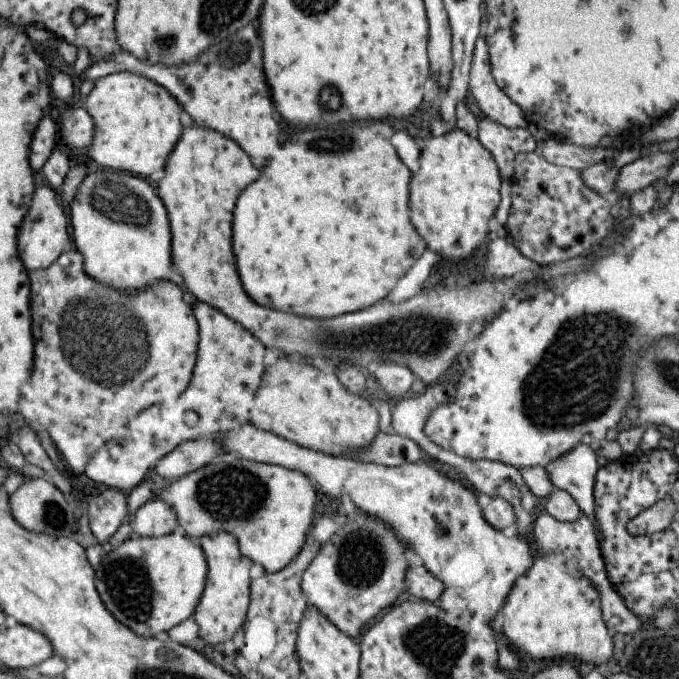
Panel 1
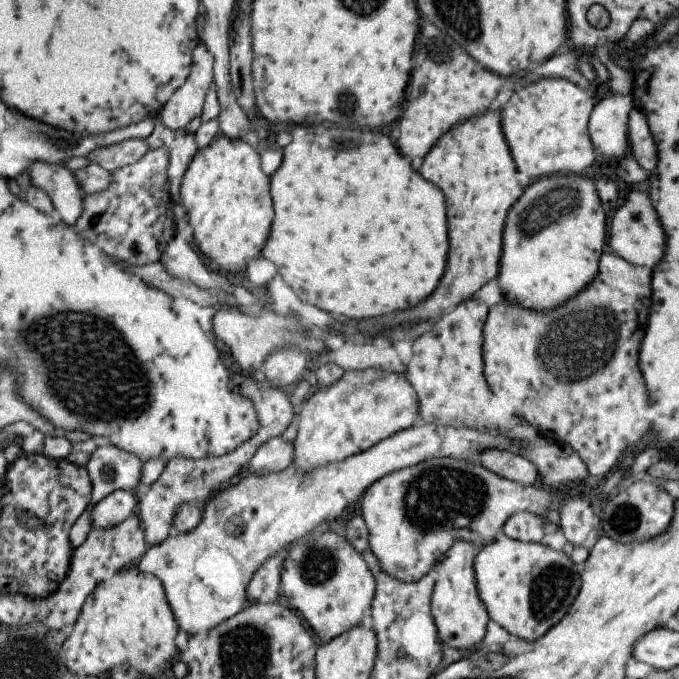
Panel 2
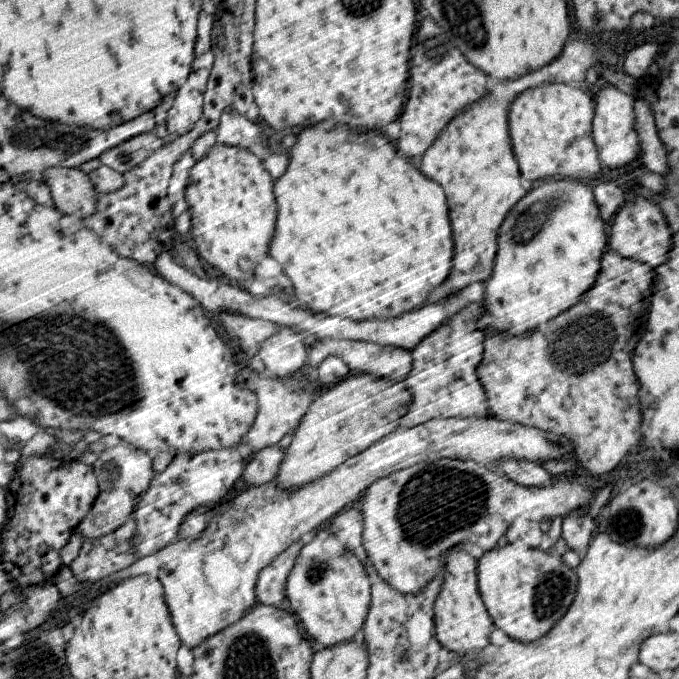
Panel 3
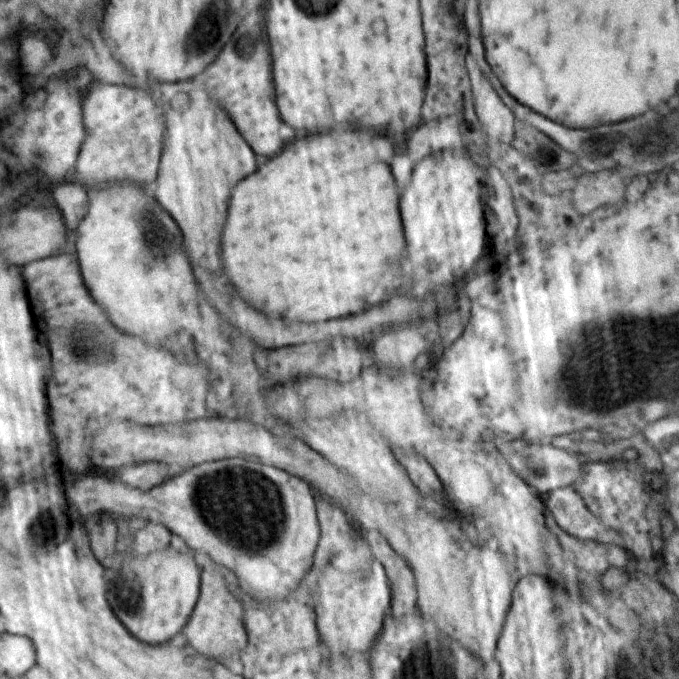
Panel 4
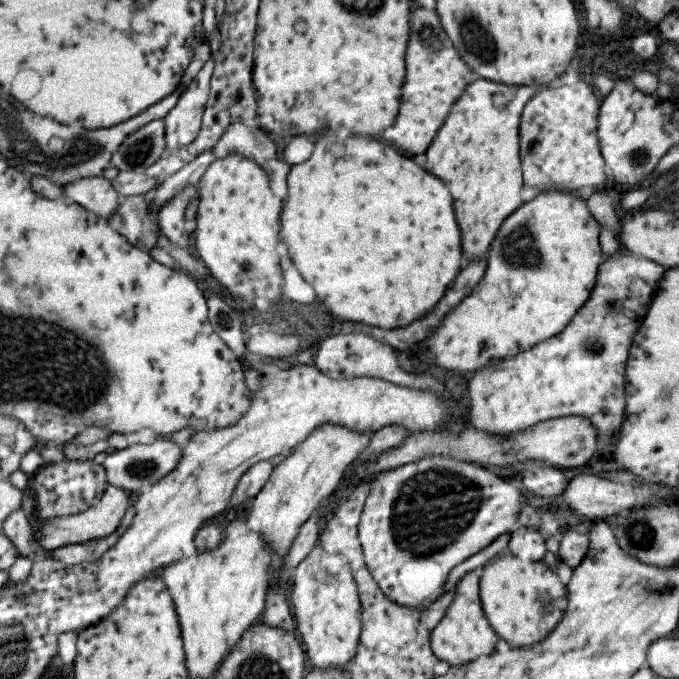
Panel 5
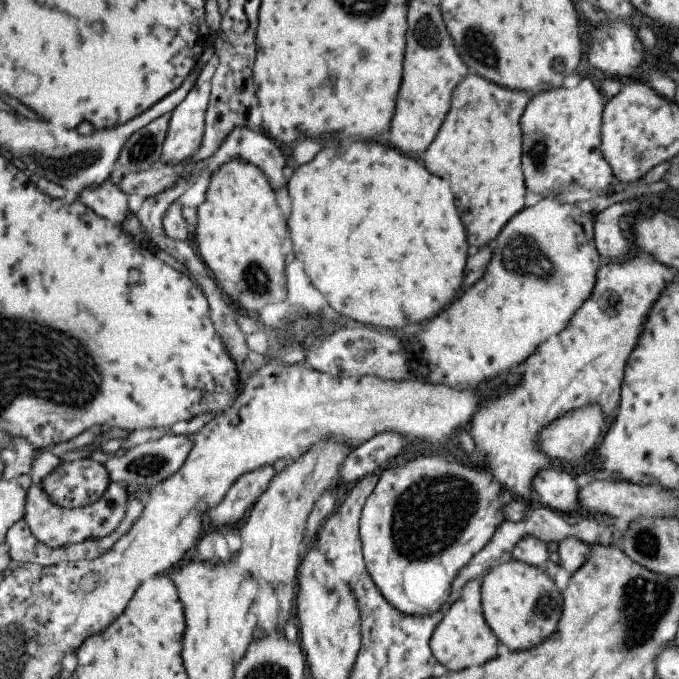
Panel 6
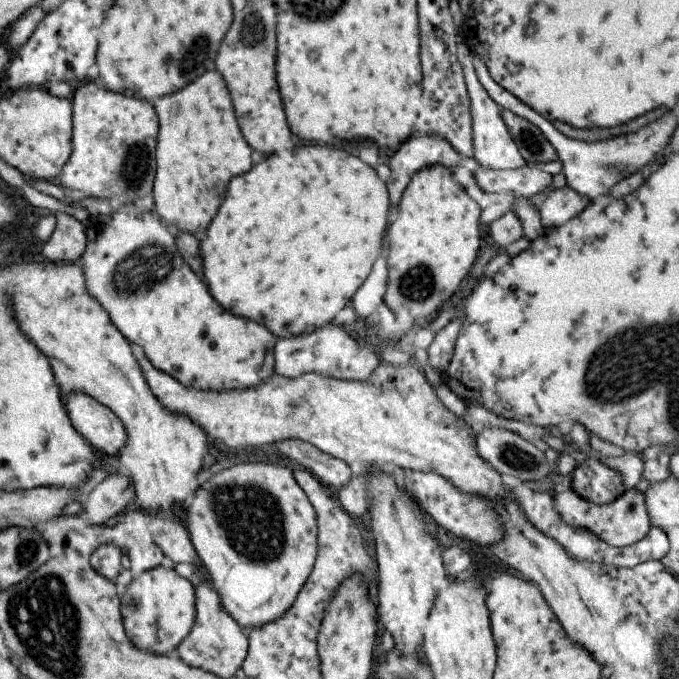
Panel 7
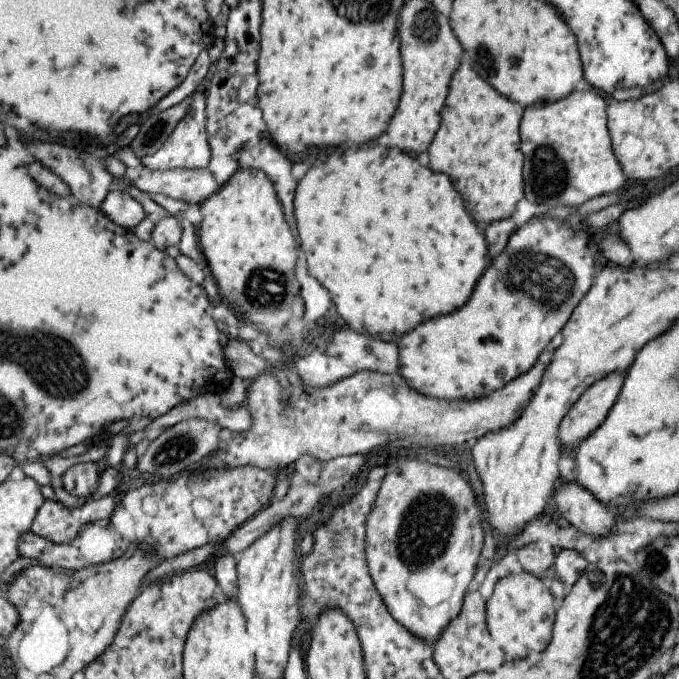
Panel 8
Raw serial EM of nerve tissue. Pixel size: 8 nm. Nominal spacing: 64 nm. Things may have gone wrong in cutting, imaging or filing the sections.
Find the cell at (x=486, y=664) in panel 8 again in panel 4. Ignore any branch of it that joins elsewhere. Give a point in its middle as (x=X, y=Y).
(x=216, y=629)

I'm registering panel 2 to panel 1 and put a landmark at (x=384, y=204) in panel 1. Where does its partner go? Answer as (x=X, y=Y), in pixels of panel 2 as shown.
(x=294, y=204)

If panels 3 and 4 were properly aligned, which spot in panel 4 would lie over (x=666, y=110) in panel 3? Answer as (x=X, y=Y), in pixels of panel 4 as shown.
(x=12, y=110)

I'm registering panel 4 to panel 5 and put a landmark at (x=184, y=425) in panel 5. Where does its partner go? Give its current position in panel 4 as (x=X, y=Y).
(x=494, y=425)

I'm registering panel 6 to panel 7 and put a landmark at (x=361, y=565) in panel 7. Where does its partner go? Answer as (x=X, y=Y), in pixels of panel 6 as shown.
(x=317, y=565)

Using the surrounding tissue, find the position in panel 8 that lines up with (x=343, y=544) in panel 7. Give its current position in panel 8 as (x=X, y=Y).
(x=335, y=544)

